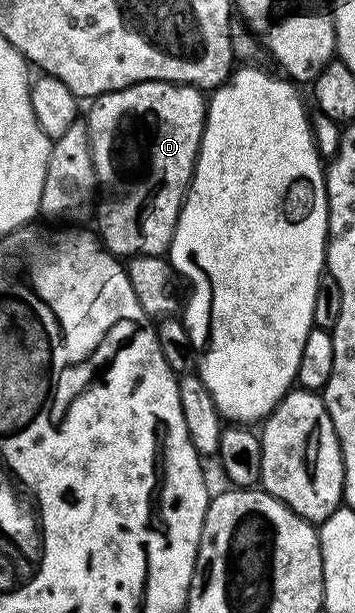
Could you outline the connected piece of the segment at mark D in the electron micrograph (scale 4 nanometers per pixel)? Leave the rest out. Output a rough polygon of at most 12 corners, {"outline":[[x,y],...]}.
{"outline":[[196,86],[92,99],[105,223],[128,260],[168,251],[205,131]]}

